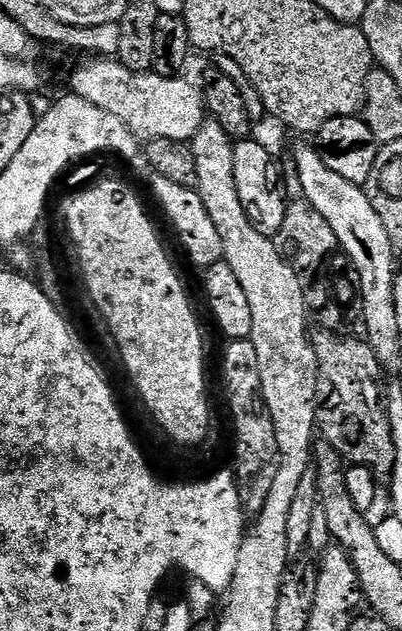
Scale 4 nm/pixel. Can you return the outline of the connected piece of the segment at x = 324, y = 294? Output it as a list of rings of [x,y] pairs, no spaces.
[[[287,165],[283,167],[283,177],[287,185],[287,198],[290,200],[287,204],[287,208],[285,209],[285,221],[281,221],[281,229],[275,234],[274,241],[275,241],[275,248],[279,250],[281,253],[281,257],[285,257],[285,261],[288,265],[291,266],[293,269],[293,273],[297,273],[297,277],[301,281],[301,285],[303,286],[303,296],[305,297],[305,305],[310,309],[312,312],[315,311],[323,311],[327,307],[327,302],[332,302],[333,299],[333,291],[330,286],[328,287],[322,287],[319,283],[311,283],[315,279],[315,274],[318,273],[319,270],[323,267],[323,262],[326,261],[327,258],[330,257],[331,254],[336,254],[337,248],[339,246],[339,242],[337,241],[337,237],[333,233],[333,229],[329,229],[329,221],[325,221],[325,217],[321,217],[321,213],[317,213],[317,209],[313,209],[313,205],[309,205],[309,201],[307,199],[303,198],[303,190],[301,189],[301,181],[299,178],[297,178],[297,169],[294,167],[294,165]]]

